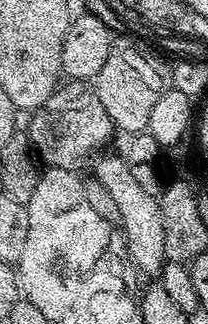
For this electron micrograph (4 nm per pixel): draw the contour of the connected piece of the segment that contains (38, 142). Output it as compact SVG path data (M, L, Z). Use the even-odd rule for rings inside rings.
M77 80L59 85L54 94L48 96L45 104L34 111L32 128L28 131L31 147L43 163L46 161L47 167L72 171L77 171L89 154L105 151L106 141L115 134L112 120L108 120L108 112L104 112L104 104L100 104L100 96Z

